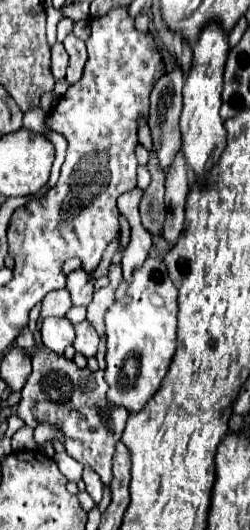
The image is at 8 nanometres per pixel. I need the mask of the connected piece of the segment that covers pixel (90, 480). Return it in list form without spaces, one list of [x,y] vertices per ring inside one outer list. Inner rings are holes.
[[[85,468],[85,470],[83,470],[83,482],[85,482],[85,486],[87,486],[89,496],[99,504],[99,502],[101,502],[101,496],[103,496],[103,482],[101,482],[101,478],[99,478],[93,470]]]

